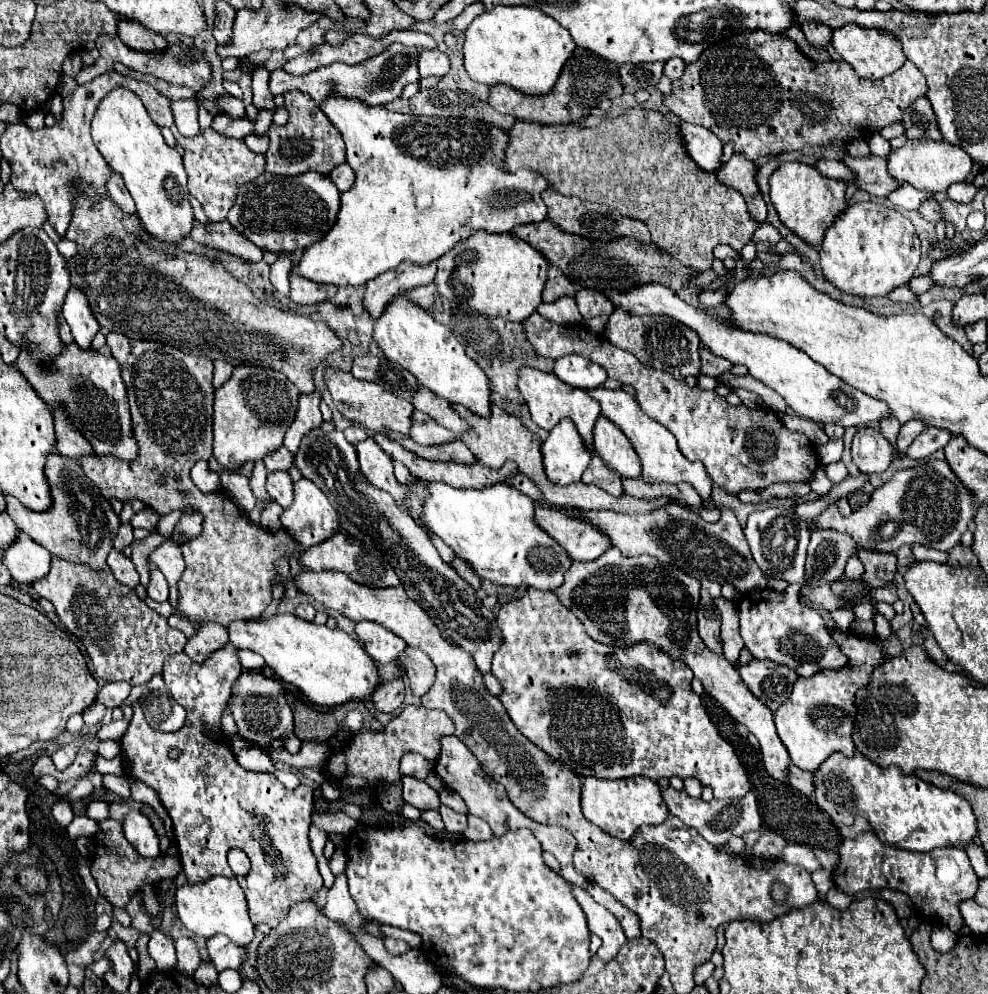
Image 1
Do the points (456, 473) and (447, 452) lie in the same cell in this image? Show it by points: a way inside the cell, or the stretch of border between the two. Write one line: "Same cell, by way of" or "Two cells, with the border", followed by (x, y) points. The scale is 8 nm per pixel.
Two cells, with the border (386, 434), (389, 439), (398, 442), (404, 448), (414, 452), (416, 456), (424, 457), (426, 460), (455, 462), (465, 465), (472, 465), (477, 461)

